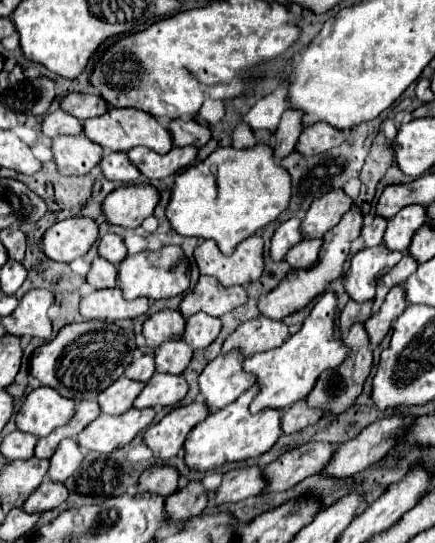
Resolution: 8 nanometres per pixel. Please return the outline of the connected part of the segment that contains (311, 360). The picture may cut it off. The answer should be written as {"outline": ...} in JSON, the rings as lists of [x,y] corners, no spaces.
{"outline":[[[324,292],[312,308],[310,316],[304,320],[304,326],[282,346],[244,360],[244,370],[256,374],[256,380],[260,384],[260,394],[250,404],[250,412],[258,412],[262,408],[290,408],[294,402],[306,398],[308,392],[312,392],[316,380],[324,370],[338,368],[348,358],[348,348],[342,340],[342,332],[338,332],[336,328],[336,316],[336,296],[334,292]]]}

